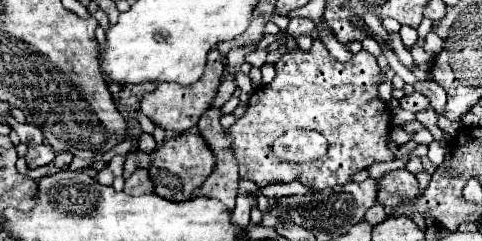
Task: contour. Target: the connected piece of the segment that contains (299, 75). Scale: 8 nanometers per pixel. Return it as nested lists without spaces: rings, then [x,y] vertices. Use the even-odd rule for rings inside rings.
[[[316,38],[312,42],[312,48],[306,52],[302,48],[286,50],[282,58],[276,62],[276,78],[270,84],[262,84],[248,100],[248,108],[244,116],[230,128],[232,136],[232,152],[236,160],[240,162],[240,178],[252,180],[260,188],[276,182],[292,182],[298,180],[308,188],[322,190],[336,184],[346,184],[352,180],[352,174],[358,170],[370,168],[374,162],[392,162],[396,160],[394,152],[388,150],[388,132],[390,132],[390,108],[384,100],[378,96],[380,86],[380,66],[376,58],[364,50],[354,54],[348,62],[338,62],[330,56],[324,42]],[[290,128],[304,128],[304,130],[318,130],[328,140],[328,152],[326,156],[306,162],[306,164],[288,164],[278,160],[272,154],[274,140],[282,136]]]

